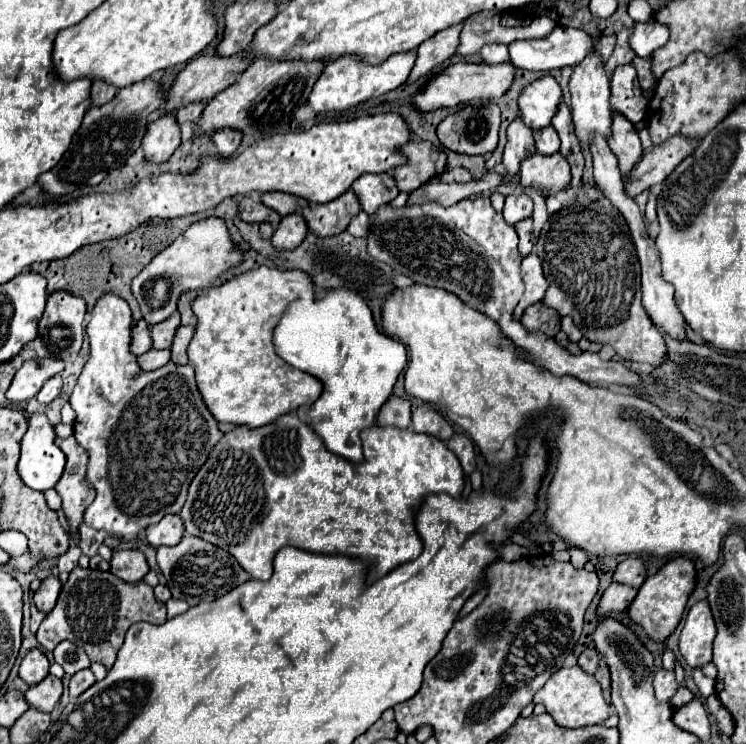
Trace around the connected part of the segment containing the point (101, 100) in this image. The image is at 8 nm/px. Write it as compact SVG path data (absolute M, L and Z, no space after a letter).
M92 82L92 88L90 88L90 104L92 106L104 106L108 104L116 94L116 88L104 84L104 82Z

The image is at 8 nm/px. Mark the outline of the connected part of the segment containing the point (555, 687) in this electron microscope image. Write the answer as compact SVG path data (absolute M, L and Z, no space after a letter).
M560 668L556 674L550 676L550 680L536 692L534 704L544 704L546 712L564 728L580 728L590 724L602 724L610 716L610 706L604 700L602 686L598 680L590 674L586 674L582 668Z

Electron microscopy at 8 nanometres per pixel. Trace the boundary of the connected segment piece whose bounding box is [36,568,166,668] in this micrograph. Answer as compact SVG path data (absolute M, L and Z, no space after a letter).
M74 568L68 582L62 586L56 608L42 620L36 638L46 650L54 650L62 640L72 640L84 648L90 662L102 662L112 668L126 630L142 620L152 624L166 622L166 604L154 598L154 592L146 582L128 584L112 572Z

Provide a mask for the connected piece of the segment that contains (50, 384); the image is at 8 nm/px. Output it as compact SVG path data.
M54 376L42 386L42 390L36 394L36 398L40 404L50 404L60 394L60 390L62 390L62 378Z

